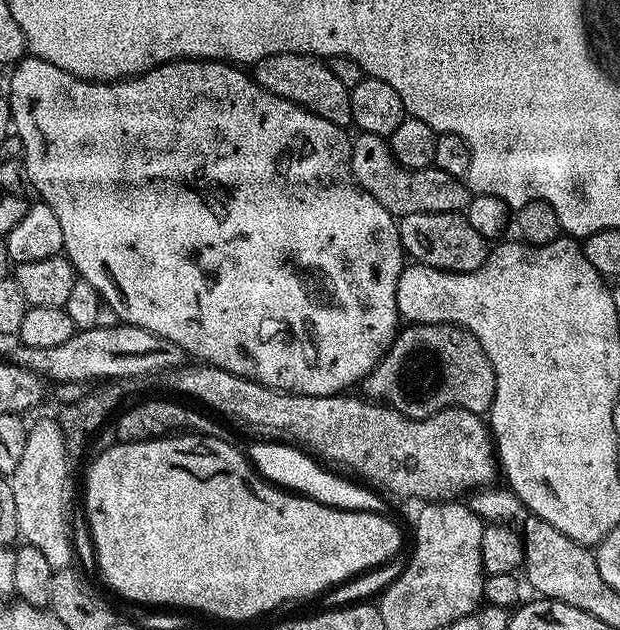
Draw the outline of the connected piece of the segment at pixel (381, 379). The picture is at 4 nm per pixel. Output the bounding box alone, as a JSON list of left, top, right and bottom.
[365,322,496,418]

